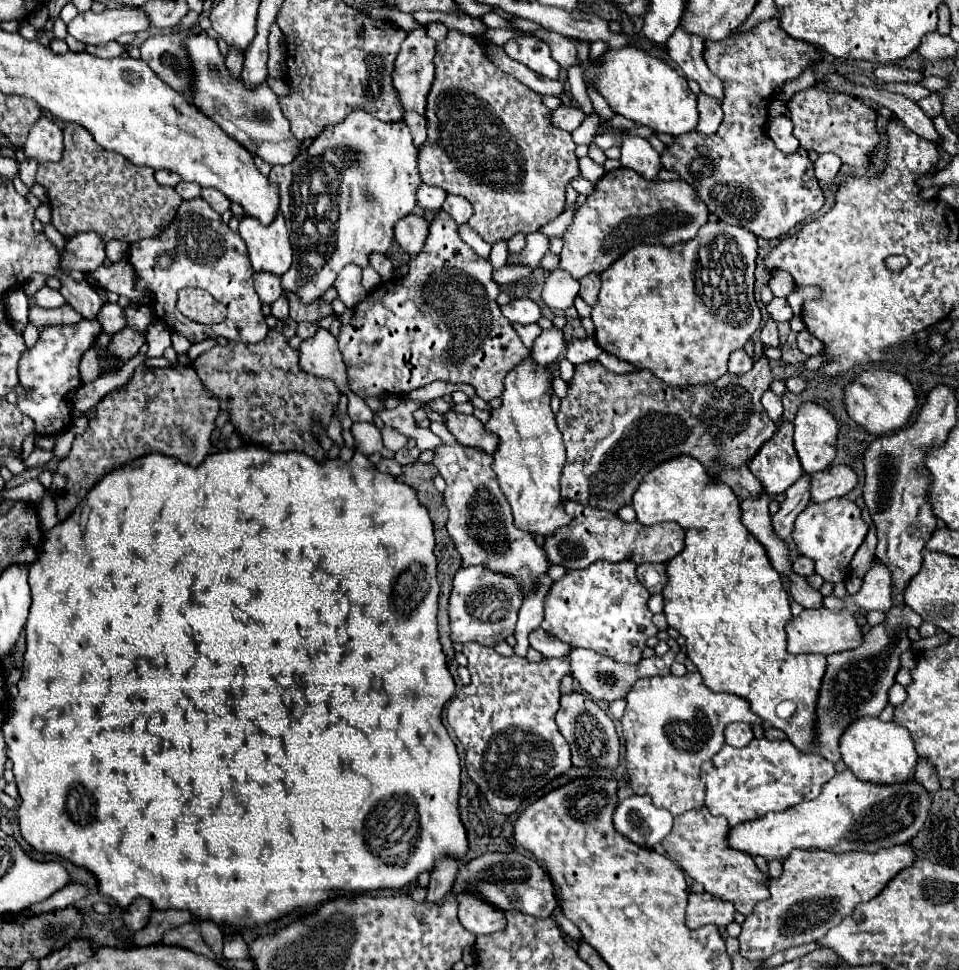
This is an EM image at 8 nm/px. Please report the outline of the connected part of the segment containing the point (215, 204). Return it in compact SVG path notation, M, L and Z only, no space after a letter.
M203 188L203 190L201 190L201 198L207 200L207 202L211 204L211 208L213 208L215 212L219 212L219 214L227 212L229 206L231 206L231 200L229 200L223 192L219 192L219 190L215 190L215 188Z

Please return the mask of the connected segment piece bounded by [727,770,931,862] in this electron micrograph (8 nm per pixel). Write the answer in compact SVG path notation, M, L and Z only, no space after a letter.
M849 770L835 774L823 792L809 802L791 806L781 814L765 814L757 820L731 826L727 844L749 856L761 856L767 862L785 862L791 850L827 850L827 852L877 852L909 842L921 828L931 806L929 792L919 782L901 786L873 786L853 778Z

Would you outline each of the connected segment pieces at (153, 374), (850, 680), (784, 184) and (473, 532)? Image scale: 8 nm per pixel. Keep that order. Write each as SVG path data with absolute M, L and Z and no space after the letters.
M139 366L123 388L107 394L95 406L95 418L89 420L89 428L83 434L75 436L69 456L59 462L57 472L67 478L65 492L55 496L59 520L65 520L75 510L75 506L85 498L85 494L93 488L93 484L99 478L143 454L161 452L167 456L175 456L185 464L199 466L211 452L211 432L215 430L215 418L219 416L219 410L221 410L219 398L213 396L203 386L203 382L199 380L197 372L191 366L167 366L167 368Z
M893 606L887 612L887 620L879 626L873 626L865 636L859 648L847 650L841 654L833 654L827 658L827 670L821 680L821 690L817 698L817 746L811 754L817 754L833 764L841 760L839 740L843 732L863 716L879 716L879 712L887 704L887 692L895 684L895 674L899 670L901 652L909 650L907 628L921 626L921 616L913 612L909 606L897 608Z
M769 18L769 20L757 22L757 26L753 26L753 30L733 34L733 36L721 40L721 42L705 42L705 52L703 52L703 56L705 56L705 62L707 62L709 70L711 70L713 74L717 74L717 76L723 80L723 86L725 86L725 100L723 100L723 112L725 112L725 116L723 116L723 122L721 122L719 130L717 130L713 136L707 136L707 138L705 138L705 136L701 137L696 130L693 130L675 138L674 143L667 145L666 152L661 155L661 162L663 166L666 167L665 169L675 170L675 172L681 176L681 180L685 180L687 184L691 184L691 186L699 192L699 198L707 204L709 212L715 214L721 222L727 222L727 224L733 224L733 226L747 228L747 230L751 230L757 238L775 240L775 238L787 234L793 226L805 222L811 214L819 212L819 208L823 206L825 200L823 200L823 190L821 190L821 186L819 186L819 182L817 182L817 178L815 178L815 174L813 174L813 164L811 164L807 152L803 150L803 154L801 154L801 152L783 154L781 150L775 148L773 140L767 136L767 132L765 132L765 122L767 122L767 98L765 98L763 94L771 94L771 96L773 96L775 88L779 88L779 86L785 84L787 80L795 80L805 68L809 68L809 66L821 62L821 60L823 60L823 54L821 54L821 52L817 50L817 46L813 46L813 44L807 44L807 42L801 42L801 40L793 40L793 38L789 38L789 34L785 34L785 32L779 28L779 20L777 20L777 18Z
M431 422L429 430L445 442L445 446L435 448L433 466L447 482L447 490L443 492L443 502L449 510L447 532L455 540L455 546L463 558L463 566L485 564L485 568L493 572L513 574L521 582L523 594L529 594L529 590L533 588L533 578L547 572L549 560L545 552L535 544L535 538L531 534L525 534L523 530L513 526L509 504L505 502L491 468L493 456L477 448L461 446L441 422Z

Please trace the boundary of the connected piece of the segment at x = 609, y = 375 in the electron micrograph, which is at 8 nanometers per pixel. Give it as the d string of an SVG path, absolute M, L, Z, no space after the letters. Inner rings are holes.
M765 354L747 374L725 374L717 382L687 388L671 388L649 370L615 374L603 368L599 362L585 362L575 366L569 394L561 400L561 408L557 412L557 428L561 430L567 448L567 464L561 476L561 496L565 500L575 500L585 506L617 512L621 506L629 504L633 490L637 490L641 478L653 466L679 454L689 454L699 462L705 462L705 468L713 478L717 474L717 464L729 464L733 468L747 464L751 456L757 454L757 450L773 436L773 430L777 430L777 424L767 416L767 410L761 406L761 396L765 390L769 390L771 382L773 376L769 368L769 358ZM605 424L611 424L611 432L607 436Z

